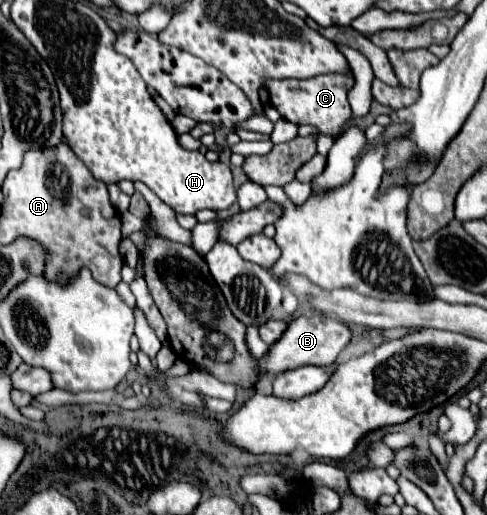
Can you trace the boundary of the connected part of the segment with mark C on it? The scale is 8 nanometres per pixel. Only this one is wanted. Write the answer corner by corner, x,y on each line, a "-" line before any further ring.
327,73
315,75
311,79
267,79
263,87
269,91
271,105
279,115
295,125
315,125
323,135
333,137
349,119
351,107
347,101
347,91
355,85
353,73

